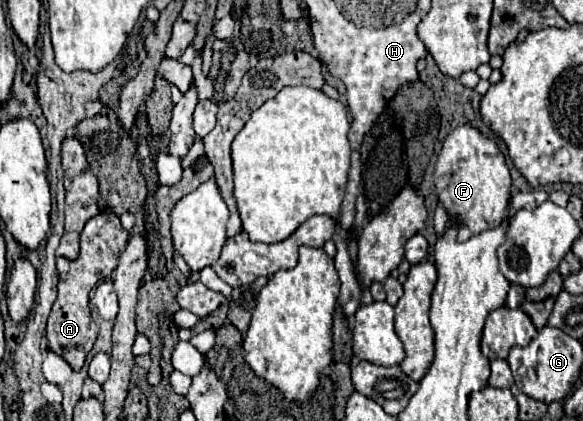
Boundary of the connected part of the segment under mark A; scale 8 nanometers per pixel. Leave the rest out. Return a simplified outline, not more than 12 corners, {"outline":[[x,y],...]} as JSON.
{"outline":[[100,213],[78,259],[58,259],[48,349],[82,369],[98,337],[88,293],[116,269],[128,231]]}

